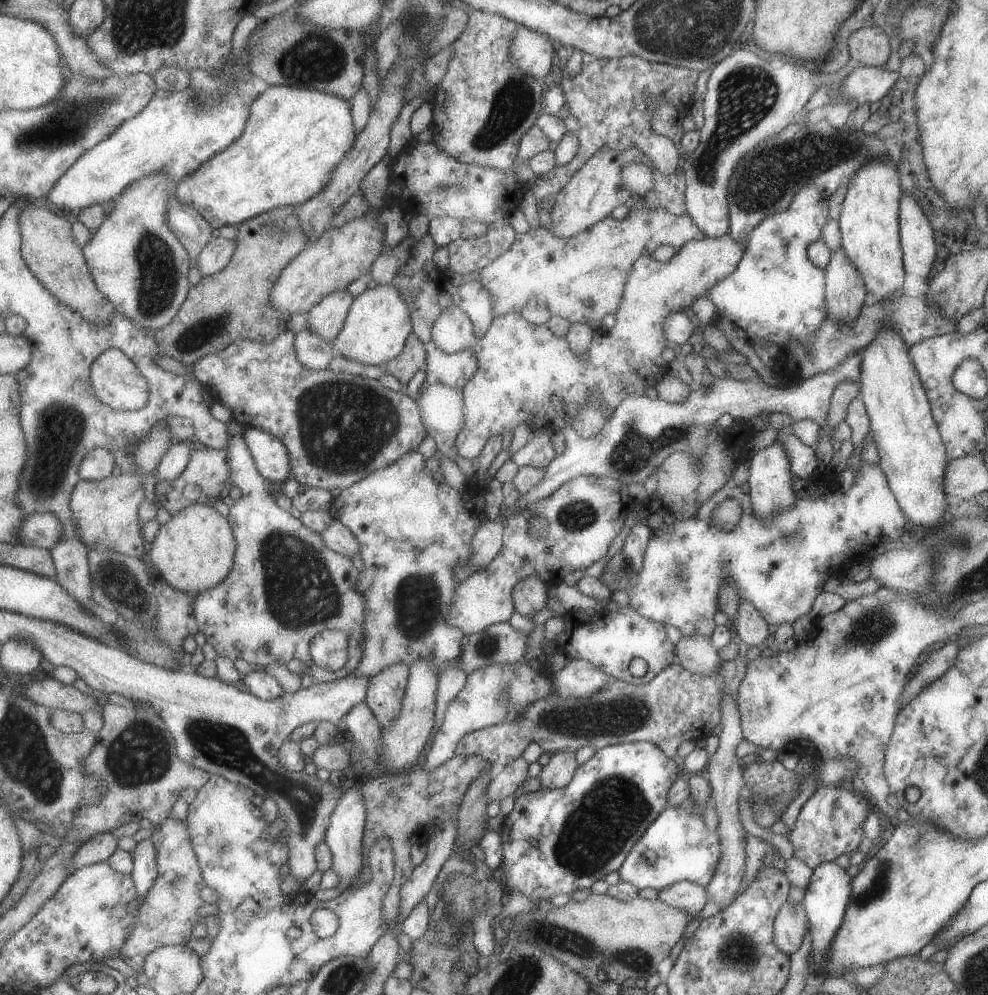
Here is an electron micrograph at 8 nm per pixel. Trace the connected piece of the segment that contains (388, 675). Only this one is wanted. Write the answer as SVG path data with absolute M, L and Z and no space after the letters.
M398 663L385 668L370 680L366 701L382 730L387 729L400 718L408 692L409 677L410 666Z

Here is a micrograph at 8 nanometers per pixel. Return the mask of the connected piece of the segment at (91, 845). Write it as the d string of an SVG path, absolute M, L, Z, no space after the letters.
M102 833L83 844L76 853L74 862L70 867L71 872L79 868L98 863L106 863L119 849L119 838L112 833Z

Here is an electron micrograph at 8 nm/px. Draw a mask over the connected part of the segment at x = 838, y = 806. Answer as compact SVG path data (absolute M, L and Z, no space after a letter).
M822 785L801 806L794 828L790 831L788 839L793 847L792 856L813 870L819 864L834 861L841 854L853 853L865 837L862 825L871 813L869 806L868 798L857 790Z

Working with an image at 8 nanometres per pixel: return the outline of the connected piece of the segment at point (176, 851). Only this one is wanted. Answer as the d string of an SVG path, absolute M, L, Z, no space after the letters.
M171 814L168 820L165 820L165 823L154 826L151 831L153 834L150 840L155 844L158 851L158 872L160 876L151 888L150 894L143 898L142 906L140 907L140 922L135 926L135 929L127 938L120 951L121 960L135 971L135 975L144 973L147 956L150 956L155 950L167 947L168 945L184 946L193 938L192 931L194 930L194 926L203 921L201 916L199 916L199 908L205 904L201 899L200 891L207 884L202 876L200 861L194 850L187 819L178 820Z

